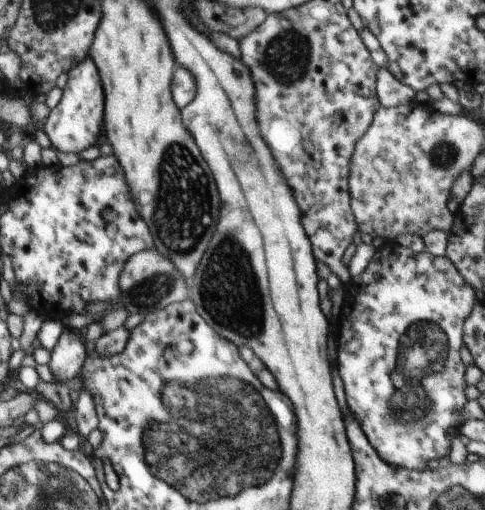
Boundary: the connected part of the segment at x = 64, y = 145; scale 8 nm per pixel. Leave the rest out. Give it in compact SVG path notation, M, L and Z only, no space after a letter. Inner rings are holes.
M91 57L68 71L68 81L59 104L54 107L44 120L44 132L48 135L55 151L76 153L97 145L104 122L104 89L101 87L100 73Z

